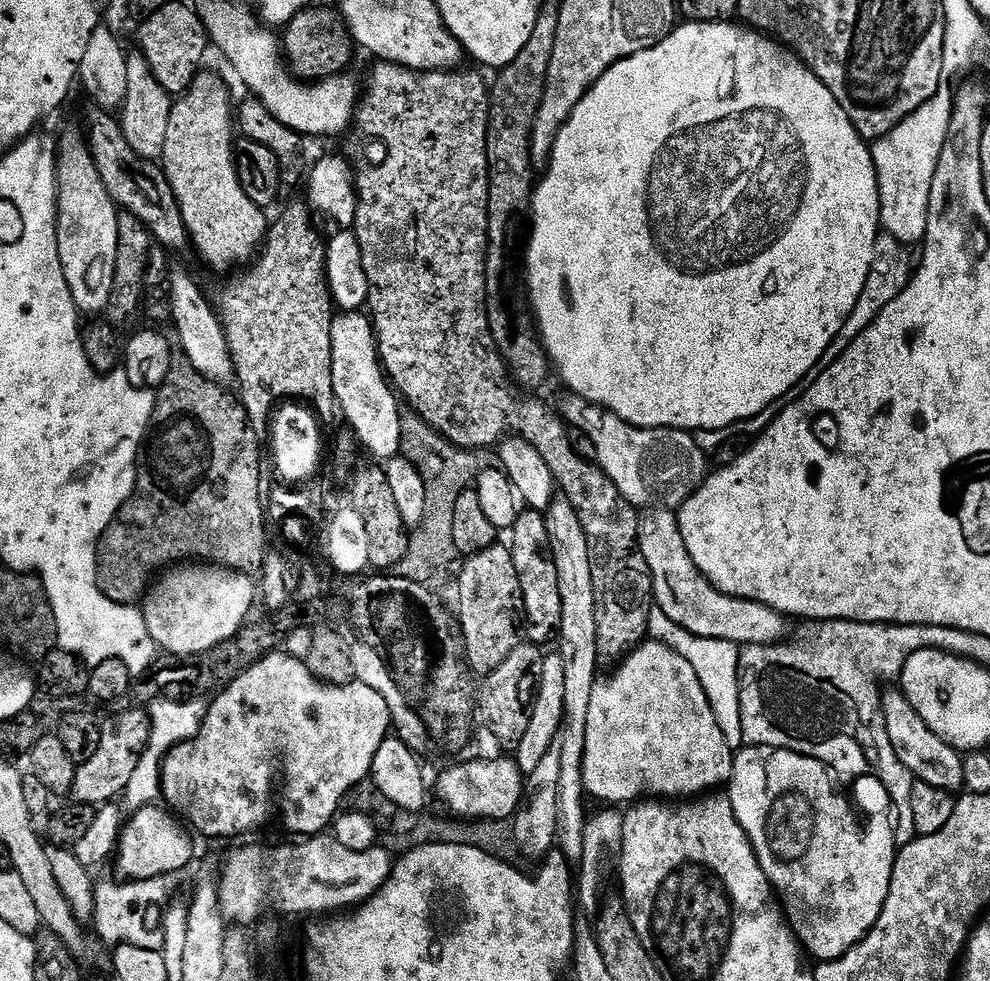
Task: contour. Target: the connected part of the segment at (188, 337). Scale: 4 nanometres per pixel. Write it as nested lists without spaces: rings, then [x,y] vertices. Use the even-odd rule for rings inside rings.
[[[173,271],[170,276],[170,295],[172,298],[170,323],[176,327],[175,339],[185,352],[191,371],[202,373],[205,378],[213,380],[215,384],[221,386],[227,385],[227,380],[229,379],[231,381],[234,376],[232,355],[228,349],[228,339],[224,333],[224,327],[220,324],[220,317],[217,316],[215,307],[210,303],[209,297],[207,300],[207,298],[200,293],[199,286],[196,285],[186,273],[176,271]]]

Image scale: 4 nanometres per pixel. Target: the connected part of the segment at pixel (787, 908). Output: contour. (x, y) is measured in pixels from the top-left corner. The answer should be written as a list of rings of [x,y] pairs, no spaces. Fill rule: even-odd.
[[[758,744],[755,746],[744,746],[741,752],[739,749],[735,753],[732,762],[732,778],[726,785],[726,795],[734,806],[734,812],[740,825],[746,830],[746,834],[750,838],[752,848],[756,851],[758,862],[766,874],[766,878],[771,882],[783,907],[784,915],[788,917],[788,924],[792,931],[796,933],[796,938],[800,941],[803,951],[809,957],[811,957],[810,955],[817,956],[817,961],[820,962],[836,960],[848,953],[870,931],[874,926],[874,922],[878,922],[878,918],[882,914],[882,906],[886,902],[884,892],[890,894],[892,871],[894,870],[894,862],[898,851],[892,845],[892,832],[888,832],[888,816],[884,816],[884,812],[888,812],[888,804],[891,802],[890,794],[886,794],[886,790],[878,790],[878,785],[873,780],[866,782],[864,805],[870,809],[873,820],[868,832],[864,832],[864,836],[860,836],[860,832],[856,832],[856,824],[852,824],[852,816],[848,816],[848,808],[844,808],[844,800],[836,800],[836,796],[832,796],[832,788],[828,788],[826,766],[822,766],[819,762],[813,762],[812,760],[800,760],[800,756],[788,756],[785,748],[767,748],[764,744]]]

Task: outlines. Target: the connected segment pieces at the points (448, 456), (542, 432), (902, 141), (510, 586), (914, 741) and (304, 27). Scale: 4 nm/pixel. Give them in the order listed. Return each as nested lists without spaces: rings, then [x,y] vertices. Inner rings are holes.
[[[409,404],[400,407],[399,430],[401,453],[412,458],[420,468],[425,500],[423,516],[411,531],[409,549],[403,559],[395,563],[394,574],[419,584],[428,584],[436,572],[459,559],[460,553],[453,538],[454,506],[461,493],[493,463],[494,456],[489,449],[459,448],[421,418]]]
[[[510,374],[507,376],[500,376],[500,380],[496,380],[496,376],[492,376],[492,400],[496,400],[496,404],[500,404],[500,408],[508,408],[508,426],[511,429],[511,433],[517,434],[519,437],[526,439],[534,445],[536,450],[541,452],[542,458],[546,460],[547,466],[549,466],[555,476],[555,481],[559,484],[561,489],[564,487],[565,492],[563,493],[576,508],[577,514],[582,522],[582,528],[585,530],[586,538],[589,540],[590,565],[593,571],[594,602],[597,606],[597,650],[599,655],[604,658],[606,658],[606,656],[623,658],[649,635],[649,620],[651,618],[651,610],[654,605],[651,570],[650,566],[647,565],[646,558],[643,557],[639,544],[639,522],[641,513],[637,511],[633,504],[620,493],[620,488],[618,485],[615,484],[611,476],[609,476],[603,468],[597,466],[591,459],[585,458],[583,455],[580,459],[576,460],[576,457],[580,455],[580,452],[577,451],[575,447],[572,447],[572,440],[568,437],[569,429],[566,427],[566,422],[563,415],[561,413],[559,415],[548,403],[543,402],[540,398],[532,398],[530,397],[532,396],[530,394],[524,394],[528,396],[523,396],[523,394],[520,395],[519,391],[513,388],[514,384],[512,384],[513,381]],[[504,396],[512,396],[512,400],[508,400],[508,404],[504,404]]]
[[[929,103],[924,104],[919,111],[909,116],[905,123],[900,123],[889,134],[877,139],[874,144],[874,154],[877,161],[877,171],[880,177],[880,194],[882,199],[881,219],[882,228],[885,233],[888,232],[896,240],[901,240],[904,244],[919,245],[928,234],[928,222],[930,212],[928,213],[928,204],[933,203],[932,184],[936,181],[936,167],[940,161],[941,149],[932,148],[936,144],[936,132],[932,127],[936,124],[936,112],[940,116],[947,117],[950,108],[946,105]]]
[[[497,542],[488,548],[476,552],[463,561],[460,568],[460,612],[458,620],[462,625],[464,647],[468,658],[469,669],[473,673],[487,674],[501,666],[511,652],[522,643],[522,582],[518,582],[518,570],[514,568],[511,547],[507,543]]]
[[[901,691],[886,692],[881,699],[882,719],[887,723],[888,736],[897,751],[901,765],[910,771],[921,783],[938,786],[951,792],[959,791],[965,783],[963,755],[959,749],[948,744],[937,735],[928,723],[918,714],[912,701]]]
[[[310,7],[302,9],[282,32],[282,51],[291,71],[301,81],[315,82],[336,76],[345,71],[356,51],[356,44],[349,34],[344,17],[335,7]]]

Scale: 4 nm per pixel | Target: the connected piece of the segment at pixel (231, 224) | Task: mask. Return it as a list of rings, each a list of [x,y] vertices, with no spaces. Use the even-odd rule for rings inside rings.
[[[207,70],[201,71],[193,78],[188,91],[173,103],[162,157],[162,167],[174,190],[174,198],[180,207],[191,247],[196,247],[197,254],[214,271],[224,272],[223,274],[239,269],[240,260],[251,261],[264,244],[270,227],[270,220],[264,217],[265,209],[250,200],[241,184],[237,172],[237,157],[234,155],[232,126],[234,127],[234,104],[232,106],[228,101],[228,88],[224,85],[223,78]]]

